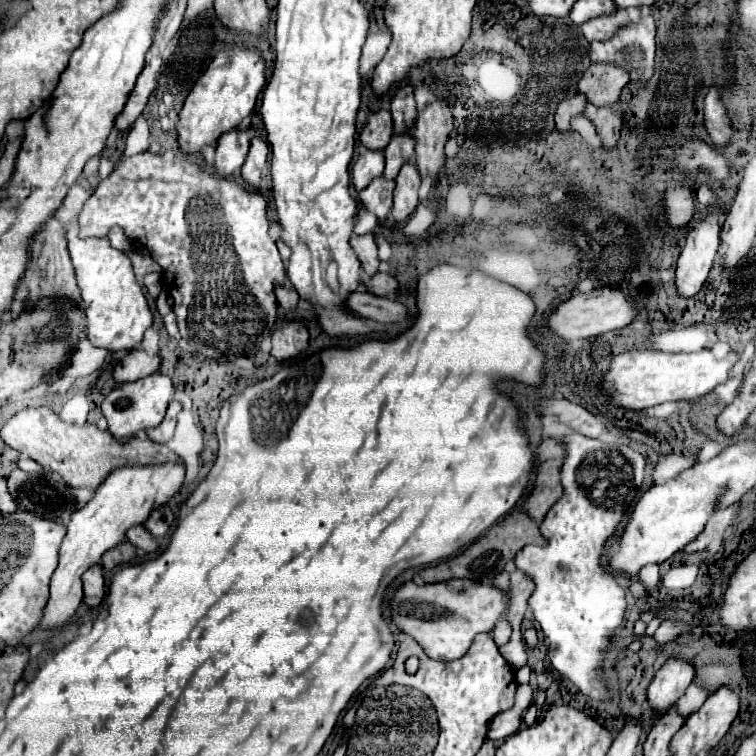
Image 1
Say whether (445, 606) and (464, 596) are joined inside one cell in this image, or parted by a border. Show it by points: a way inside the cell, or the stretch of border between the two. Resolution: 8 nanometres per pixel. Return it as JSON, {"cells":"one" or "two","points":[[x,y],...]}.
{"cells":"one","points":[[455,604]]}

